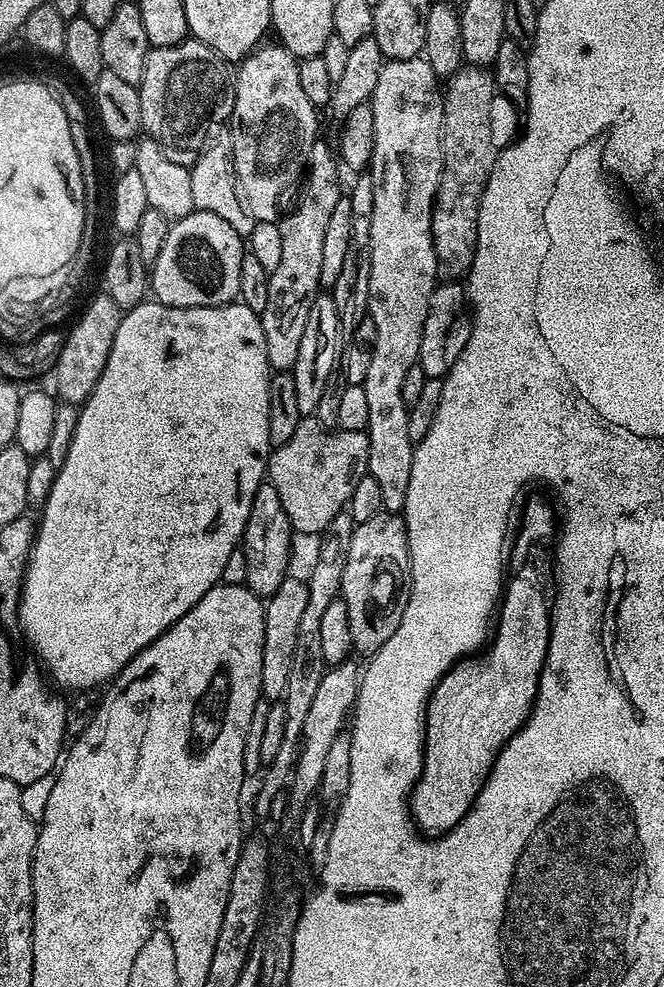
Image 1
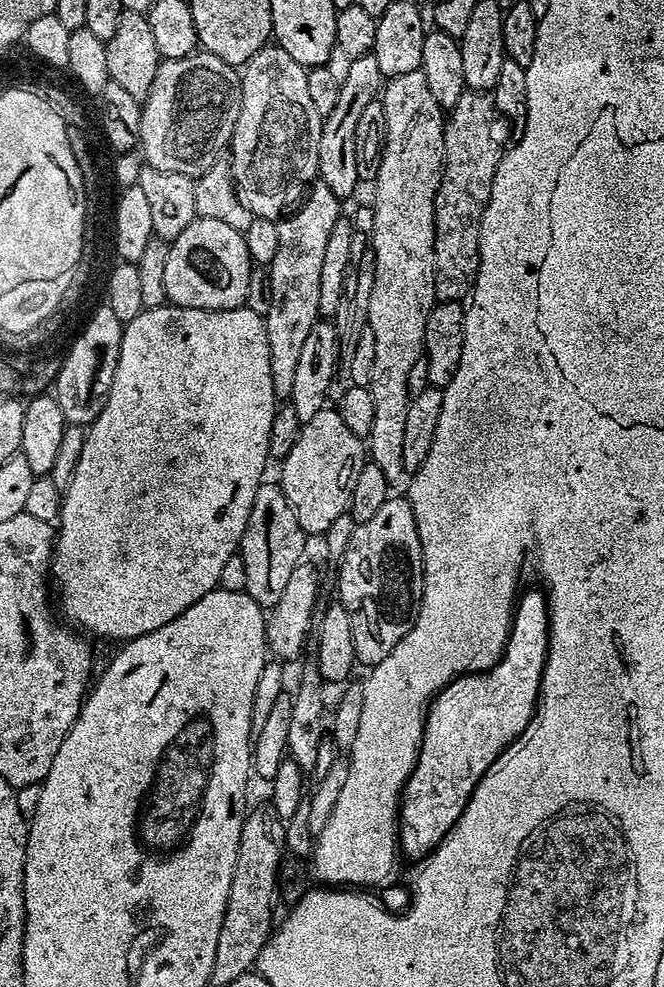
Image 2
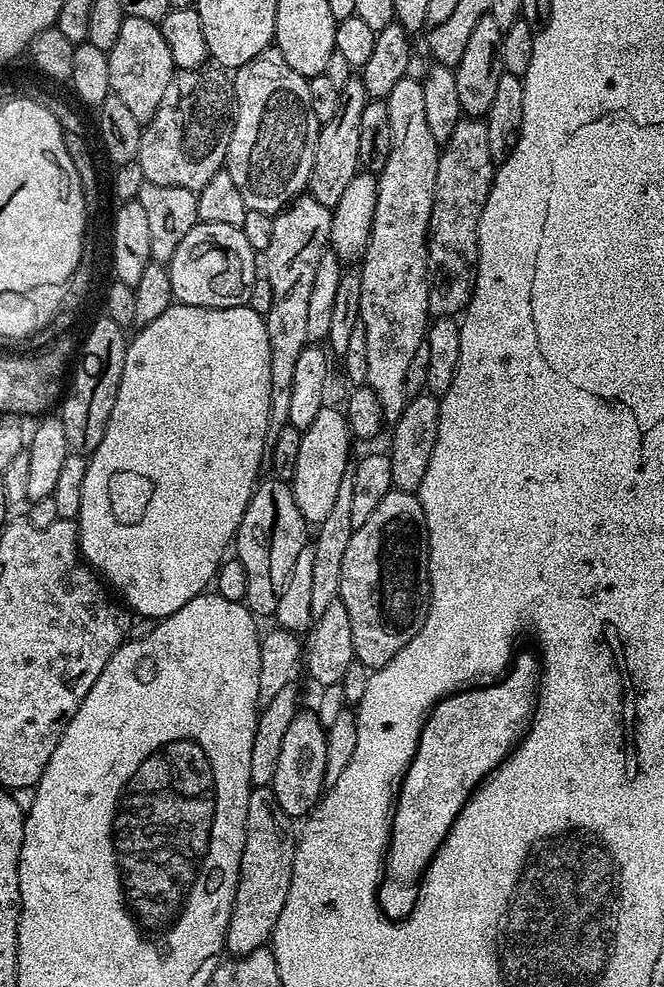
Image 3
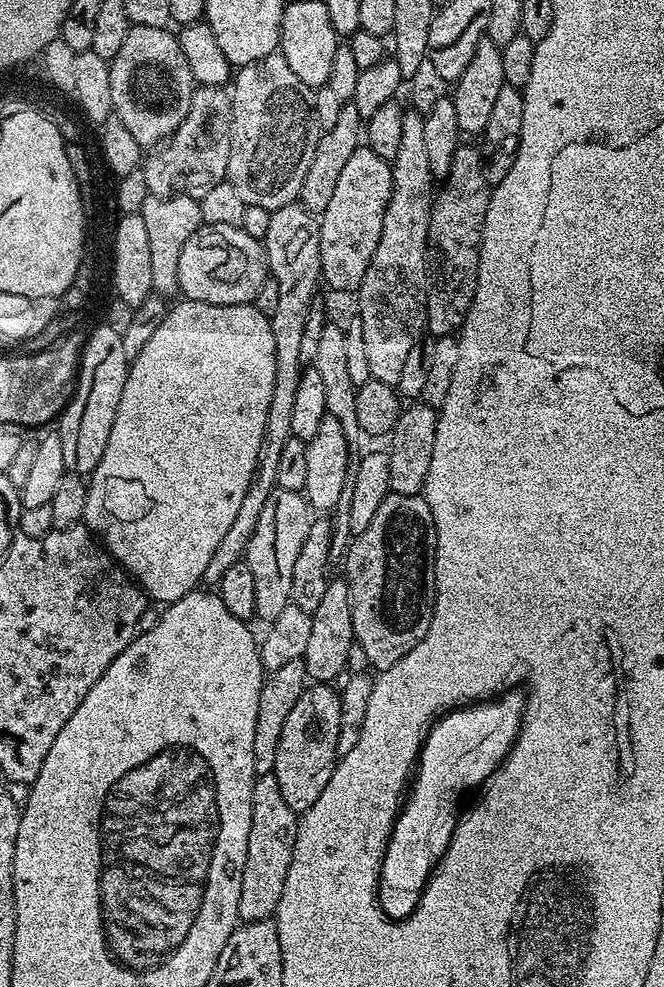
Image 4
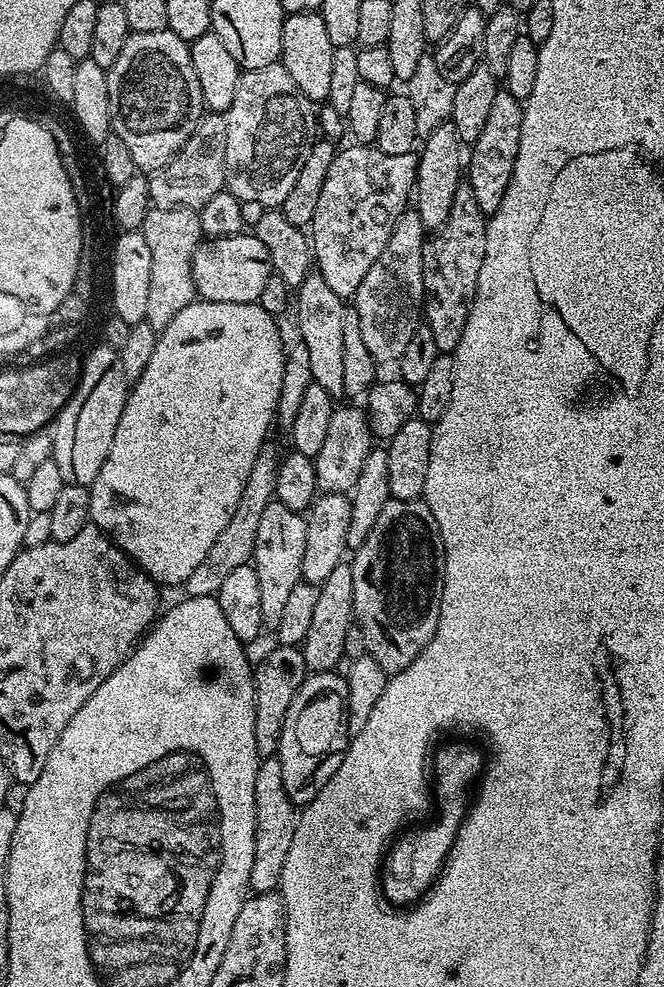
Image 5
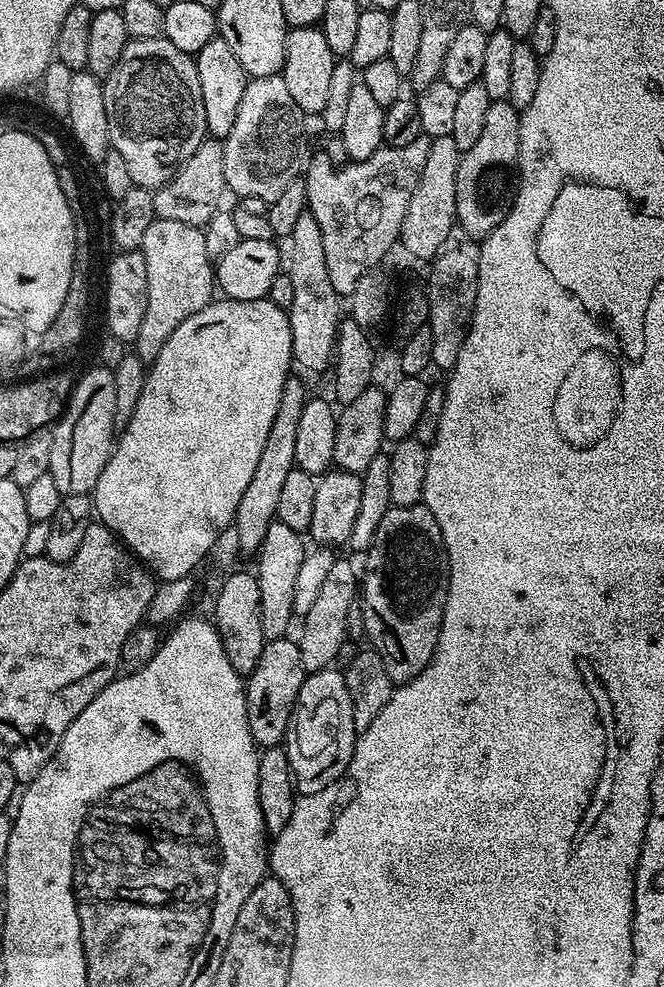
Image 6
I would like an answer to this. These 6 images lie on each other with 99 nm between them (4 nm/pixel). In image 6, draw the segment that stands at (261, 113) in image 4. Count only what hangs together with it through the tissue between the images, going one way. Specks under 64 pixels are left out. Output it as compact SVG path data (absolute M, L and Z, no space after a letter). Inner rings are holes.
M283 75L258 76L249 79L246 90L242 90L242 102L238 106L238 118L234 118L234 127L230 134L223 137L226 154L226 182L229 193L237 192L237 197L259 197L267 202L274 201L301 175L306 160L304 152L304 120L306 113L294 102L286 86Z

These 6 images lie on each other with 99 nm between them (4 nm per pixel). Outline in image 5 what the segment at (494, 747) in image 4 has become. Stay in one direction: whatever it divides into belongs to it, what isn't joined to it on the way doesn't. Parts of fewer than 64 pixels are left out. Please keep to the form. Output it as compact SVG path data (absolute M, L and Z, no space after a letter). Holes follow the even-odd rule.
M472 742L448 743L445 743L434 756L436 821L426 825L425 828L416 828L413 832L405 831L391 845L382 865L382 894L393 906L411 906L424 899L432 883L444 868L444 861L447 860L448 852L452 849L460 824L468 814L470 793L477 781L481 779L482 769L486 764L481 749ZM468 791L470 791L469 796Z

